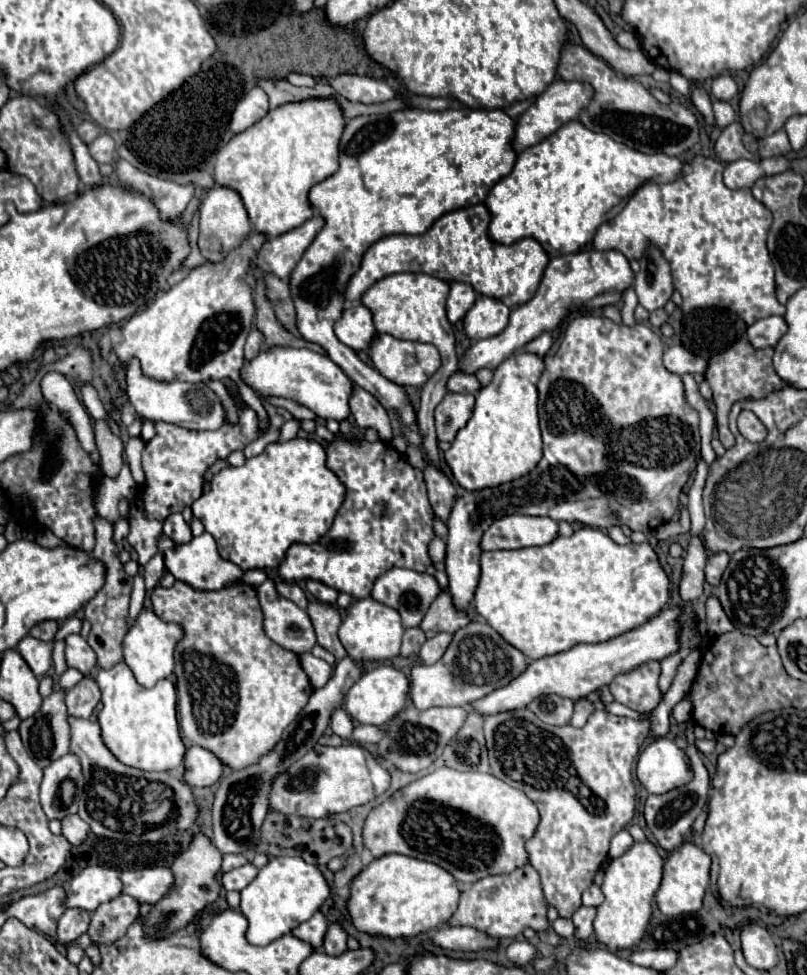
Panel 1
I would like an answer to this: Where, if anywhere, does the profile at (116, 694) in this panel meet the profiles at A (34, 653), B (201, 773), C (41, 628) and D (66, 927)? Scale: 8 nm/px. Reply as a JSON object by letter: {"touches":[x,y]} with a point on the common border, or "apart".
{"A":"apart","B":{"touches":[184,755]},"C":"apart","D":"apart"}

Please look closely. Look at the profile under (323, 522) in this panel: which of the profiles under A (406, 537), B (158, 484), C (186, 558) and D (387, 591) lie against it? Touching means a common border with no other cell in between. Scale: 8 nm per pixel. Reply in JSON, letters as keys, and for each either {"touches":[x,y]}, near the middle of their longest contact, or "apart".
{"A":{"touches":[334,517]},"B":{"touches":[196,499]},"C":{"touches":[220,555]},"D":"apart"}

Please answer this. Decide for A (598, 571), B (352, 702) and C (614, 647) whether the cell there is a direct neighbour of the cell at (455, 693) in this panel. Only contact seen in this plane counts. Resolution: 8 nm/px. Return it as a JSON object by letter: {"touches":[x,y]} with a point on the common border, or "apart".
{"A":{"touches":[504,638]},"B":{"touches":[409,687]},"C":{"touches":[501,686]}}

